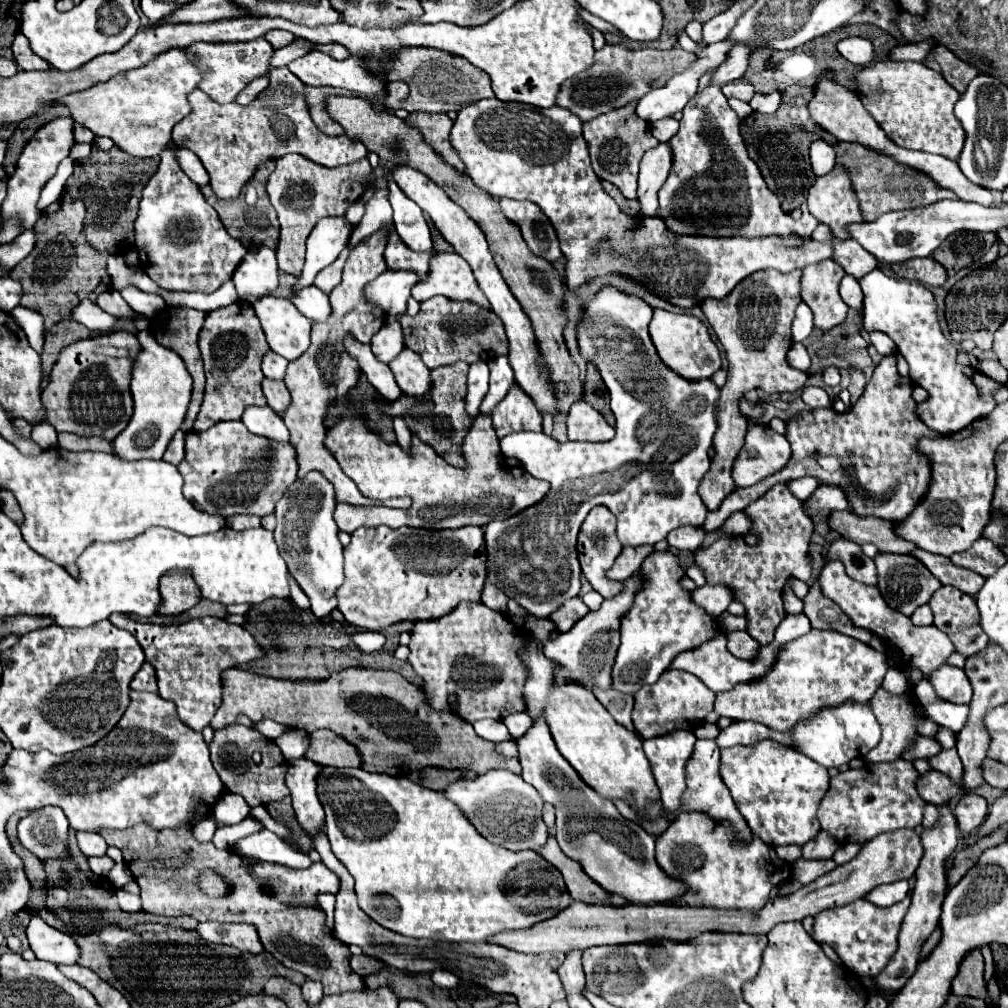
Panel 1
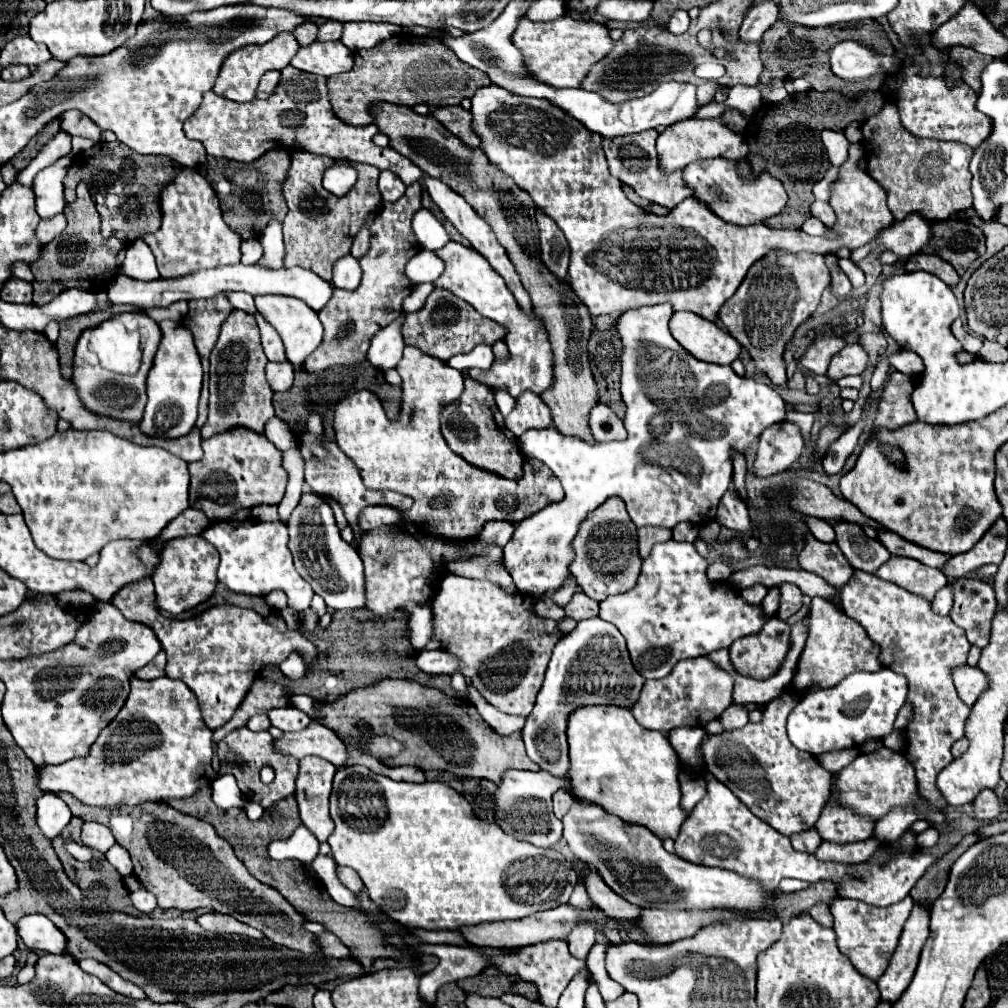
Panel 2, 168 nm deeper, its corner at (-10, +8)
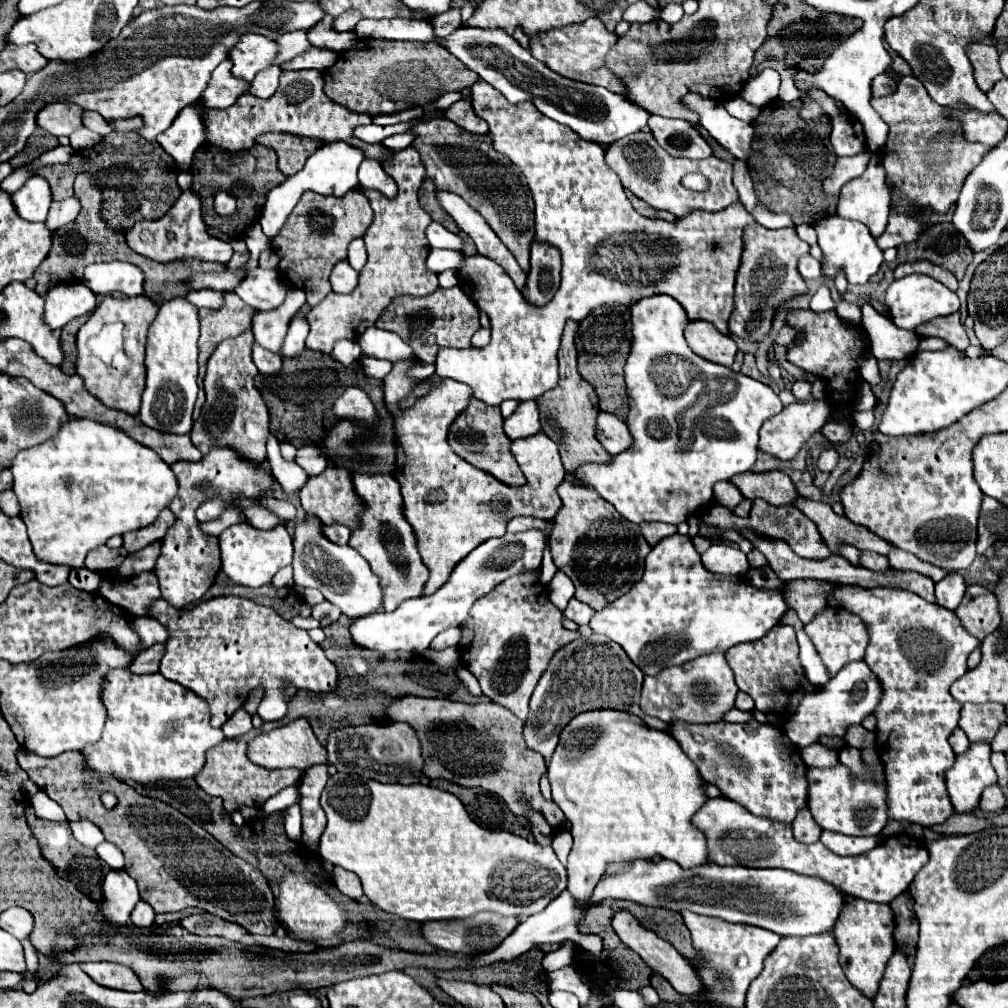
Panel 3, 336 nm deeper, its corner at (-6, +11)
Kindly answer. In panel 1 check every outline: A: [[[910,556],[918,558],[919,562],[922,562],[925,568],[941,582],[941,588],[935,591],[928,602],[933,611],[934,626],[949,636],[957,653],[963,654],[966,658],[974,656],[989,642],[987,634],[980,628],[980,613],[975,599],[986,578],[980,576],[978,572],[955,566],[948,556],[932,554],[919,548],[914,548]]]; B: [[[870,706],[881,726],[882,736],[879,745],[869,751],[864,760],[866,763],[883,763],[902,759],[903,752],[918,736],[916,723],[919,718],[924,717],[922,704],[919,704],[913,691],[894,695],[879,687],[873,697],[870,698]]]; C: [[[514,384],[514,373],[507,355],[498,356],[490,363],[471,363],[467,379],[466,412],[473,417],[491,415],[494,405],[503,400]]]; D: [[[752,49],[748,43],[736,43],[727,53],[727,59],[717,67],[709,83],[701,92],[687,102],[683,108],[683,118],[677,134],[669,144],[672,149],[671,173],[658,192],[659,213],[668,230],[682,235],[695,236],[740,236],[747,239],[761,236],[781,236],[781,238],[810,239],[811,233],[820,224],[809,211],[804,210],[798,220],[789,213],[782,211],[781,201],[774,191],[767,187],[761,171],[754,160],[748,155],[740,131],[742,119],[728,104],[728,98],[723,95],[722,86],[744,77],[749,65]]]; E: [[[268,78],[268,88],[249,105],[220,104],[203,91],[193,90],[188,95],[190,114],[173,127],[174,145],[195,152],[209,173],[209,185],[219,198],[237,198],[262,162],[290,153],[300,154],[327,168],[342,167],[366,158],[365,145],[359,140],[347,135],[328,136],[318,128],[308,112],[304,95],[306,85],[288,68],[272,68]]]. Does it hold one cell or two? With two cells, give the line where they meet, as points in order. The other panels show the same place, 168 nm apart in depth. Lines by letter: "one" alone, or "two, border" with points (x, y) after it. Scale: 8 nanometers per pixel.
A: two, border (941, 585), (947, 584), (956, 587), (974, 598)
B: one
C: two, border (488, 363), (488, 389), (479, 406), (480, 413)
D: one
E: one

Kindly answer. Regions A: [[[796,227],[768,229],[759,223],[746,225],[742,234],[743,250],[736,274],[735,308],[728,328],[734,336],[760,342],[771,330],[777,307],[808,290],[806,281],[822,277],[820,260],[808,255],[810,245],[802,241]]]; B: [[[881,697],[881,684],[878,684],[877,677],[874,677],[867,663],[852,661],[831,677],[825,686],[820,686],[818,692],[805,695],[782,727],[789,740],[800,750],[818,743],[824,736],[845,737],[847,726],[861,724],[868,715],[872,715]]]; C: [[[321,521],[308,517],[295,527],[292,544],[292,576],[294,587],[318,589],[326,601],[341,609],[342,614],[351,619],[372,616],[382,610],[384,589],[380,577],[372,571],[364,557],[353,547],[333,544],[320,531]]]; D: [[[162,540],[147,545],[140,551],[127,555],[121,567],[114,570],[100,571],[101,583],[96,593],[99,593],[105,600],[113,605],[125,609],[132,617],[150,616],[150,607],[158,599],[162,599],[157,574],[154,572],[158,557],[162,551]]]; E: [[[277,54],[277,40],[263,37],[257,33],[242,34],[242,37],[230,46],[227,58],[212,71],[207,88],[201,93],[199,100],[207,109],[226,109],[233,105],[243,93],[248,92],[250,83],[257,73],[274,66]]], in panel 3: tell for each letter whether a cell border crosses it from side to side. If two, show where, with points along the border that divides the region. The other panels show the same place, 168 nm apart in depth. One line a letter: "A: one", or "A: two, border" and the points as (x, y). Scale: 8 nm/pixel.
A: two, border (807, 255), (804, 254), (798, 260), (796, 267), (798, 273), (804, 279)
B: one
C: one
D: two, border (153, 570), (142, 570), (129, 575), (115, 571)
E: two, border (227, 58), (229, 59), (230, 73), (249, 84)

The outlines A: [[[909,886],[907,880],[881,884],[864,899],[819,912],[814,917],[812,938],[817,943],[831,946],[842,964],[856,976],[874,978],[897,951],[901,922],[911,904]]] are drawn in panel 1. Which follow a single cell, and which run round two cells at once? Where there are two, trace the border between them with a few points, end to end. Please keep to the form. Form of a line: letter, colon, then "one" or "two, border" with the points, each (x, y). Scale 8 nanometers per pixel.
A: two, border (909, 895), (896, 903), (884, 907), (874, 905), (865, 898)

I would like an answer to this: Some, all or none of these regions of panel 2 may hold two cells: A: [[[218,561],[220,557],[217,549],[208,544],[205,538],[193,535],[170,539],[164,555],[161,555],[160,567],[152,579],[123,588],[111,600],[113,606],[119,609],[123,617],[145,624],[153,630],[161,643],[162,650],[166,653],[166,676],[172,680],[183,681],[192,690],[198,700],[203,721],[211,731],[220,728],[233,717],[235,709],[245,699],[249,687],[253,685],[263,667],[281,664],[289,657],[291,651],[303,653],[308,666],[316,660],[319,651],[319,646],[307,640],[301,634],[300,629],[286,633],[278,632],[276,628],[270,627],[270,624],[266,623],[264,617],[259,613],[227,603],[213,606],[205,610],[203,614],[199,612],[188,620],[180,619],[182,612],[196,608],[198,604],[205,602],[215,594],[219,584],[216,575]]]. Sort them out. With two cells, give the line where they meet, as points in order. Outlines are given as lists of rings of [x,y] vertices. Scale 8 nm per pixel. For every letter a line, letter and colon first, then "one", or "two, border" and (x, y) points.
A: two, border (152, 579), (155, 606), (162, 613), (179, 617)

